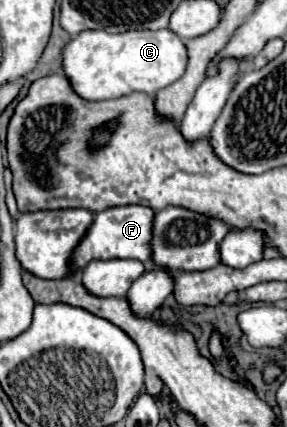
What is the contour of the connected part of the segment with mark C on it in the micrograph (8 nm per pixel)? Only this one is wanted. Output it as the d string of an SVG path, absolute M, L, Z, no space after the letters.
M104 30L80 32L64 48L64 72L72 80L72 88L86 100L110 100L130 92L156 94L176 82L188 64L184 40L172 30L132 30L124 34L108 34Z

